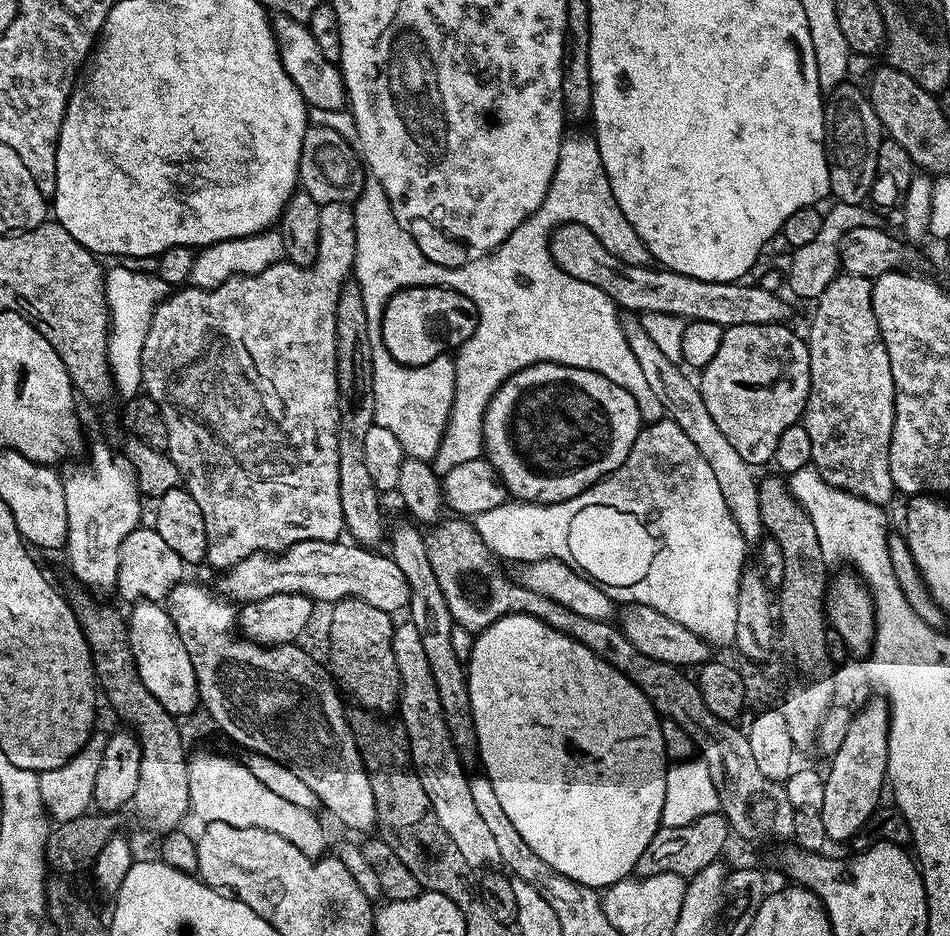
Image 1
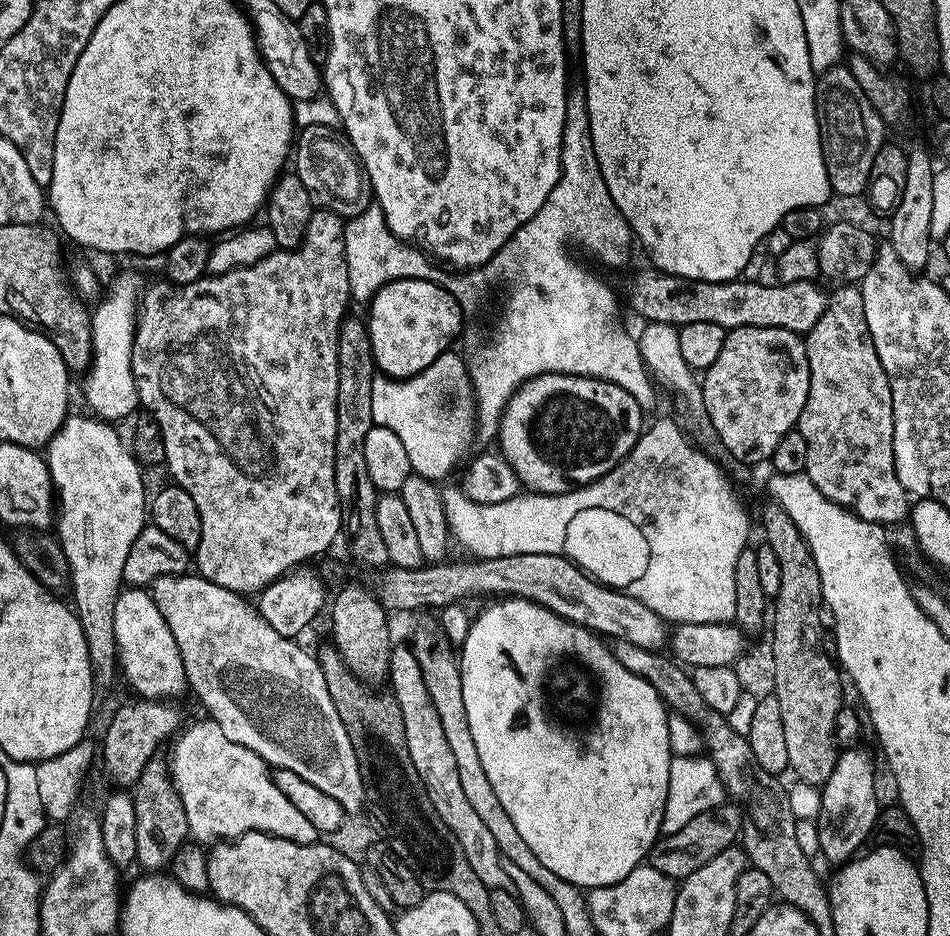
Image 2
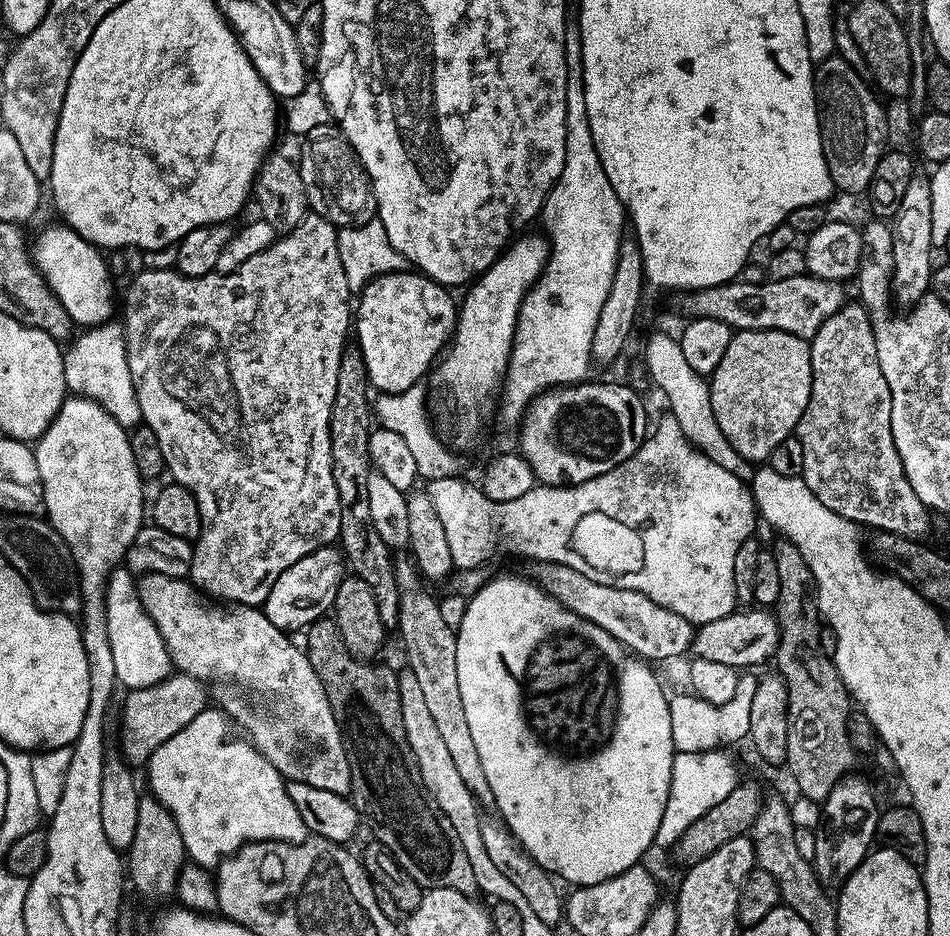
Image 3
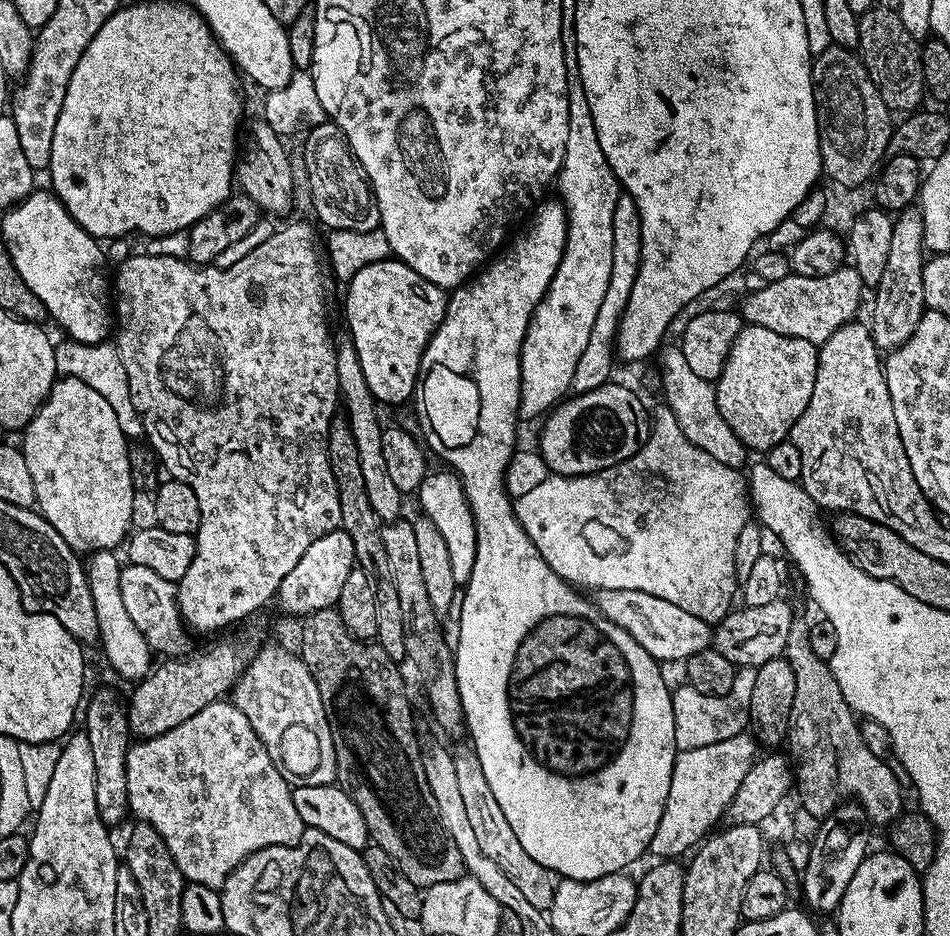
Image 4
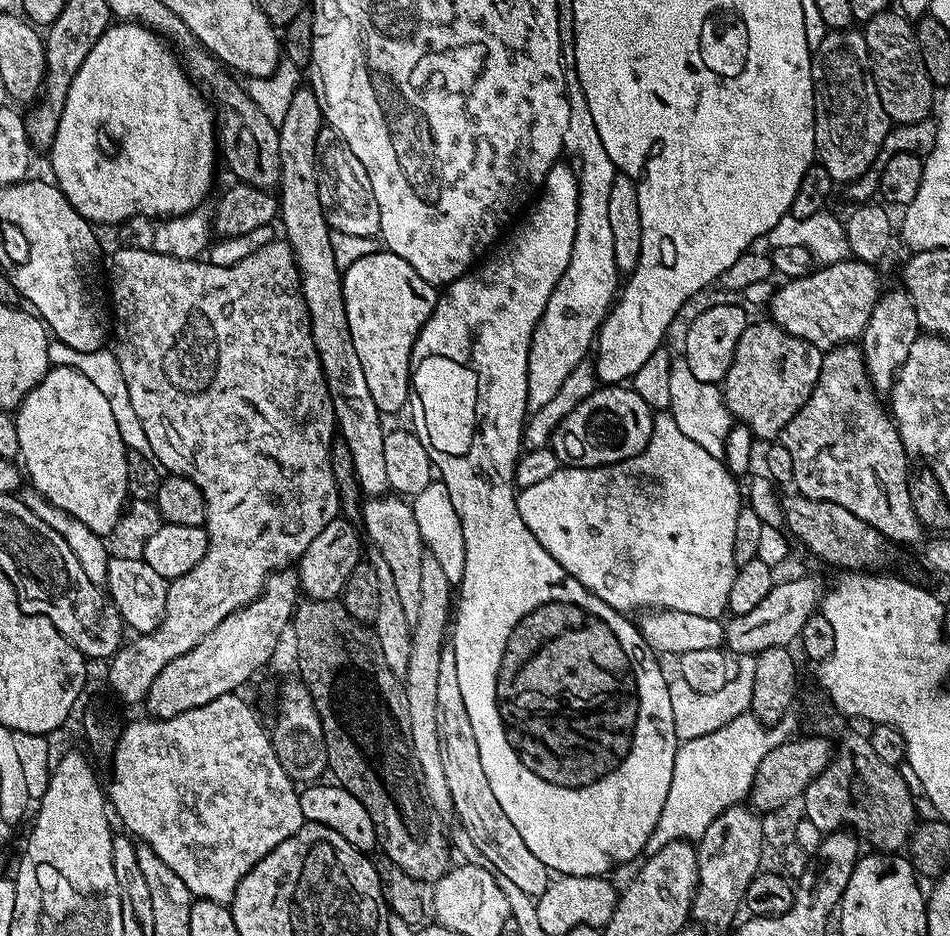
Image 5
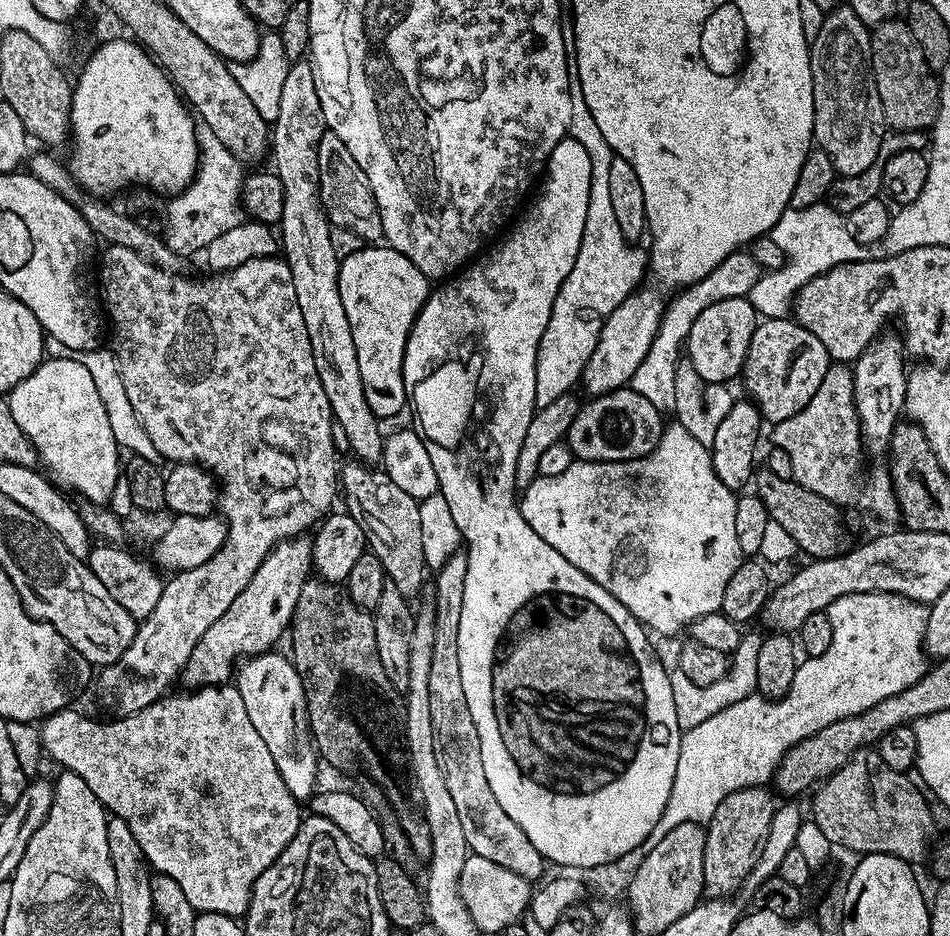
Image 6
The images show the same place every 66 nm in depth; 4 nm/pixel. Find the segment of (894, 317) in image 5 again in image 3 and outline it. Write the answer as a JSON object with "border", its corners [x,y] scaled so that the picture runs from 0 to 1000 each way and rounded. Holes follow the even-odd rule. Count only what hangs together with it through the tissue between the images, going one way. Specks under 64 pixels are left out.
{"border":[[[968,184],[961,185],[945,224],[937,233],[938,278],[939,278],[939,318],[942,326],[959,329],[978,313],[983,294],[981,282],[982,262],[982,215],[979,203],[980,191]]]}

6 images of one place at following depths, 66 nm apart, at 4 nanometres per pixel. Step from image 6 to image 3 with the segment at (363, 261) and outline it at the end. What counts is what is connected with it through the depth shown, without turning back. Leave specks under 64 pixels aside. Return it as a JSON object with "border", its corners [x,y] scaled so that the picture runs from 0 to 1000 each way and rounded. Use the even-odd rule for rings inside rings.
{"border":[[[426,288],[396,296],[378,313],[379,325],[377,321],[373,329],[373,363],[375,359],[374,366],[387,396],[387,409],[397,420],[427,418],[443,409],[449,397],[452,401],[480,353],[482,325],[479,319],[476,322],[472,312],[475,311],[468,304],[460,303],[451,295],[437,288]]]}

